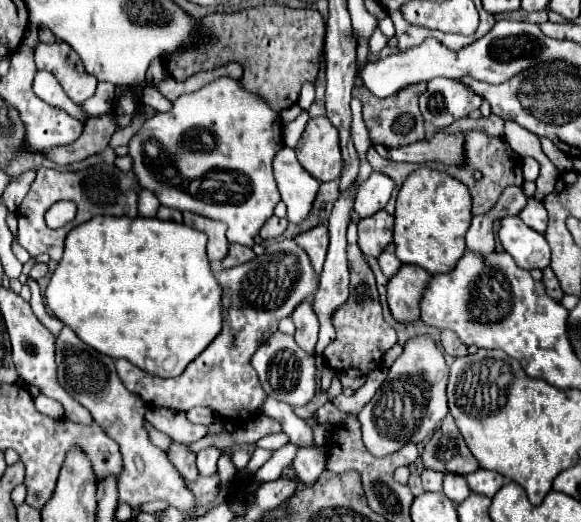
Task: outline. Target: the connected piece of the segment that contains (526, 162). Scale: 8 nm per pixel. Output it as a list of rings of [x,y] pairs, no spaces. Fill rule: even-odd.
[[[522,159],[522,171],[528,181],[534,181],[540,173],[540,165],[534,159]]]

